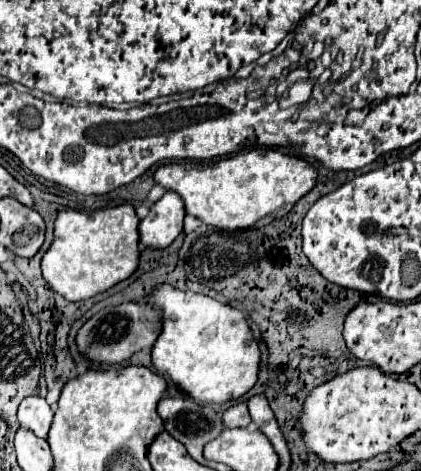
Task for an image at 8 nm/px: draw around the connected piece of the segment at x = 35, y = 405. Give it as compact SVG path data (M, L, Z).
M27 397L19 405L19 423L41 439L47 439L53 411L43 397Z

